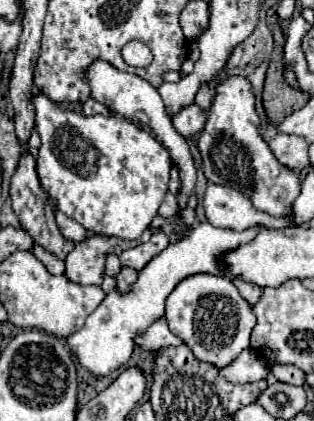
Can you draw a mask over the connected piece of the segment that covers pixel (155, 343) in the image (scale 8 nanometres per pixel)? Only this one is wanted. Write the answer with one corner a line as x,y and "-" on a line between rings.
164,318
156,320
142,336
136,338
136,344
146,348
146,350
160,350
164,346
180,346
182,340
178,336
174,336
166,324

